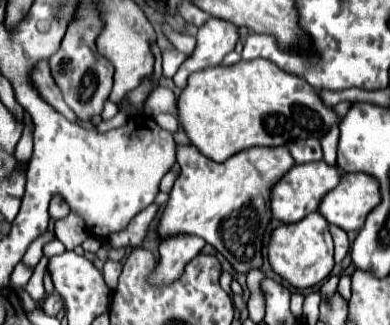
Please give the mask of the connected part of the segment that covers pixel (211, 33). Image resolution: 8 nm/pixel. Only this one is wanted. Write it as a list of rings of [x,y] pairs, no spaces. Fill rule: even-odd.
[[[211,18],[207,20],[197,34],[197,46],[193,54],[181,64],[177,74],[173,76],[173,82],[177,88],[185,88],[189,74],[205,70],[209,66],[219,66],[223,58],[235,48],[237,42],[237,28],[231,22]]]

